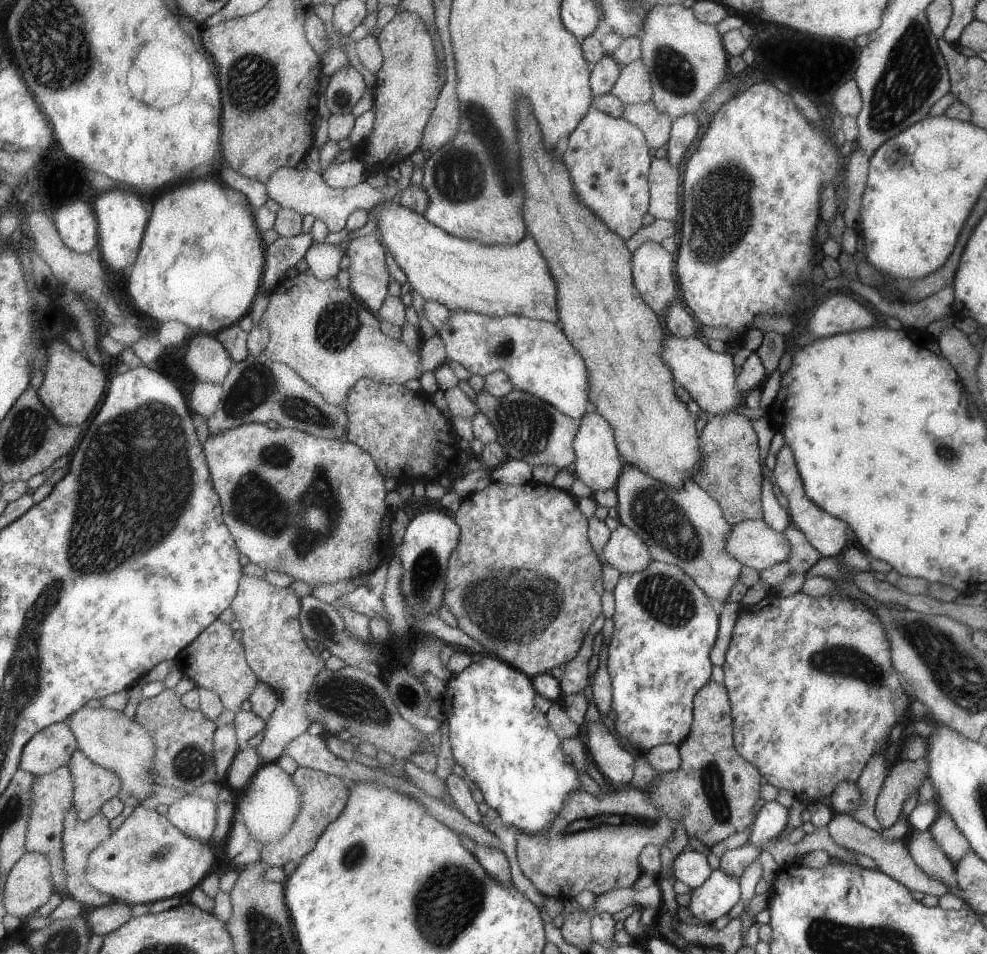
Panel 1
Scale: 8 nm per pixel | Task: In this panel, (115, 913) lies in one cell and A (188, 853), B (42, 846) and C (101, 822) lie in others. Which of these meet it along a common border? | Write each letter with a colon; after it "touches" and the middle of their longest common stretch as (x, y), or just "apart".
A: touches (125, 902)
B: apart
C: touches (105, 904)

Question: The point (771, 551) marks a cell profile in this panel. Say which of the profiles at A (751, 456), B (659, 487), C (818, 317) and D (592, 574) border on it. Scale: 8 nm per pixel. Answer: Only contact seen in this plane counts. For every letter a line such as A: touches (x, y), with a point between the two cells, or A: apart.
A: touches (746, 518)
B: touches (727, 551)
C: apart
D: apart

